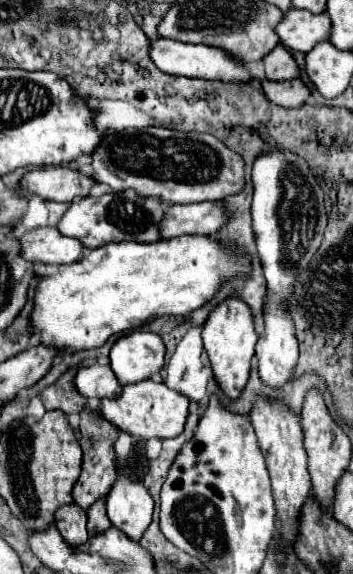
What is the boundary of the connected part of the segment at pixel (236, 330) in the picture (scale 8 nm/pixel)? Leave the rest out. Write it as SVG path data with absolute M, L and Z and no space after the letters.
M227 297L223 303L219 303L207 317L205 329L203 329L203 347L209 353L213 375L219 383L219 387L231 397L237 399L247 383L249 369L251 369L251 357L255 353L257 333L253 325L253 311L241 297Z

